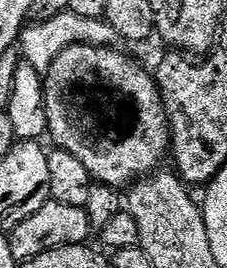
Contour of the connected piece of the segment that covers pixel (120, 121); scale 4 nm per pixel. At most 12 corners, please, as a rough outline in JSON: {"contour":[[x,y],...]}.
{"contour":[[72,49],[42,76],[46,134],[90,178],[151,169],[149,71]]}

